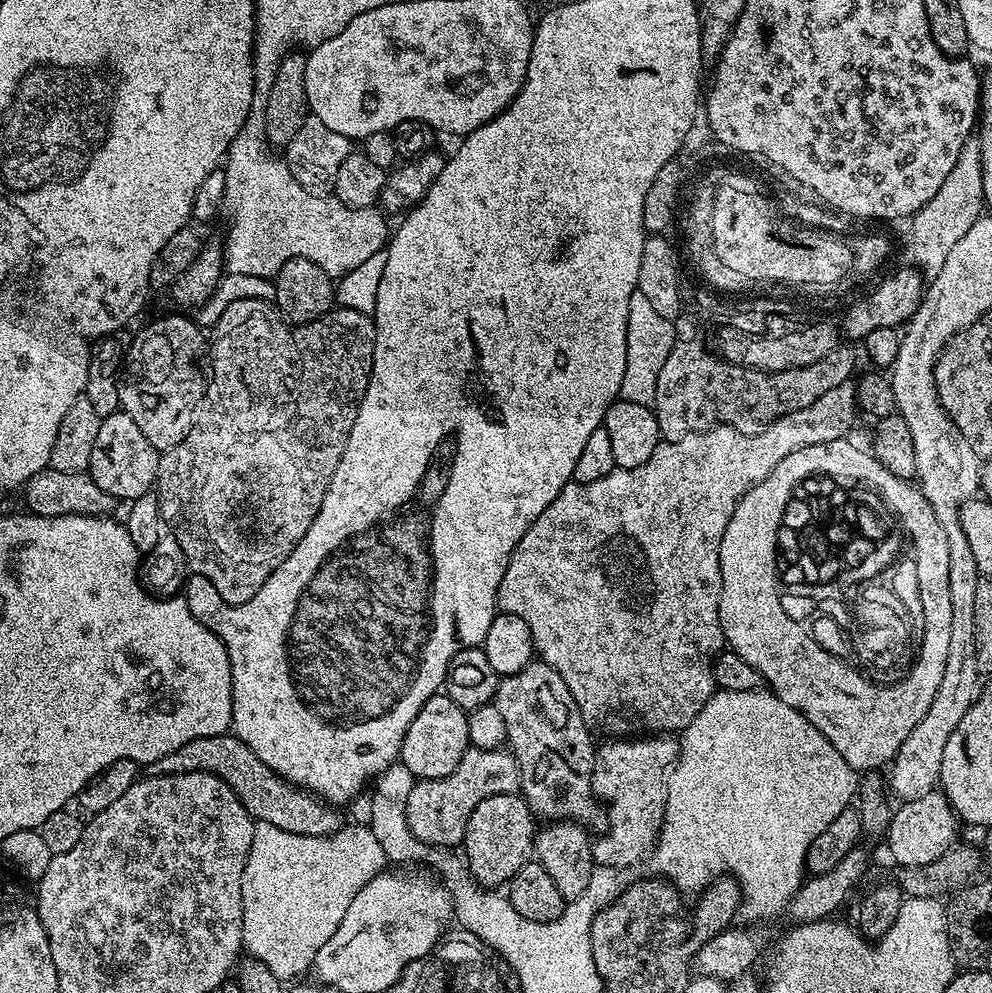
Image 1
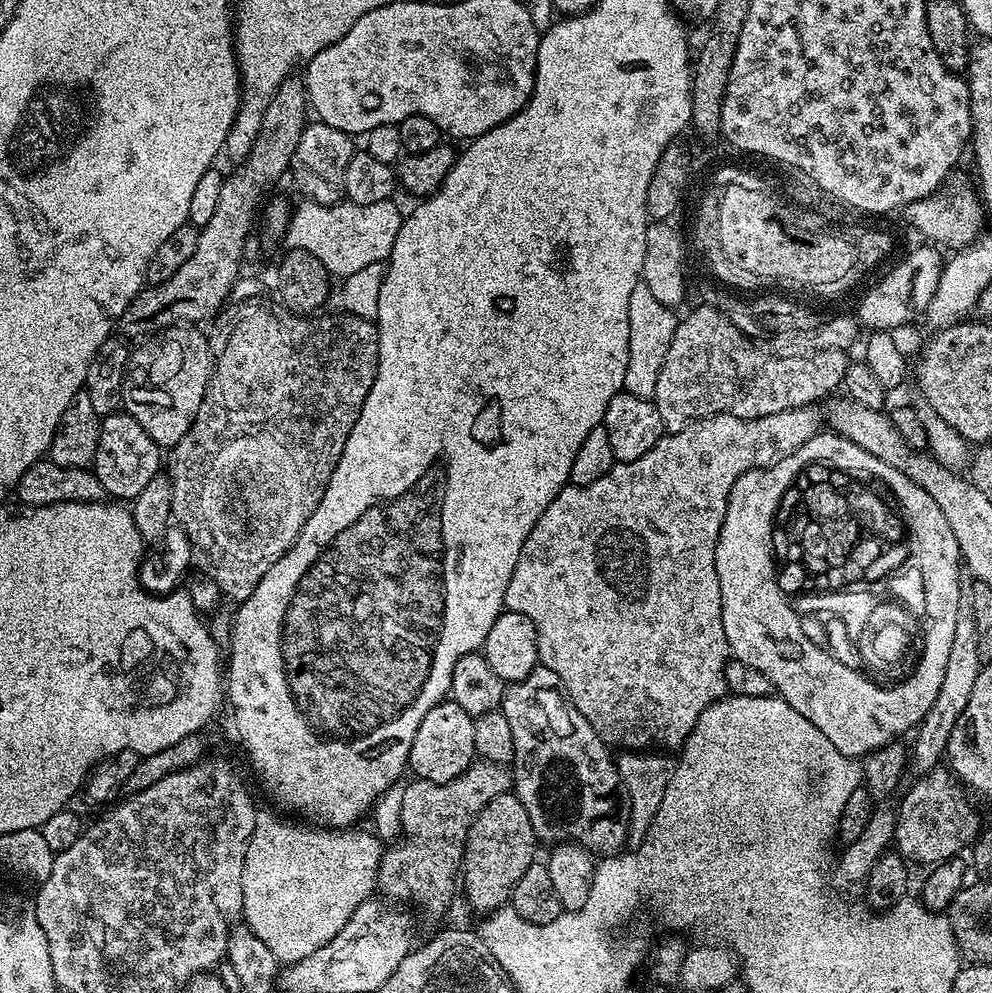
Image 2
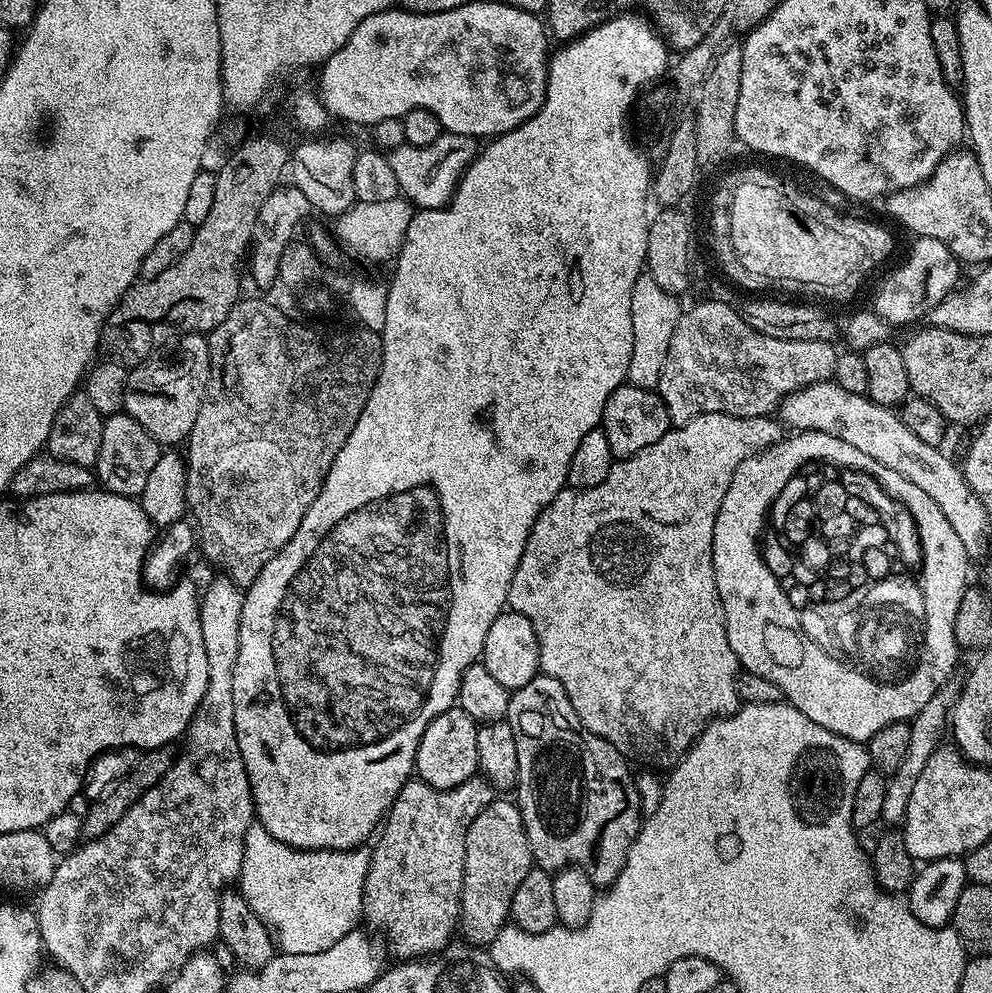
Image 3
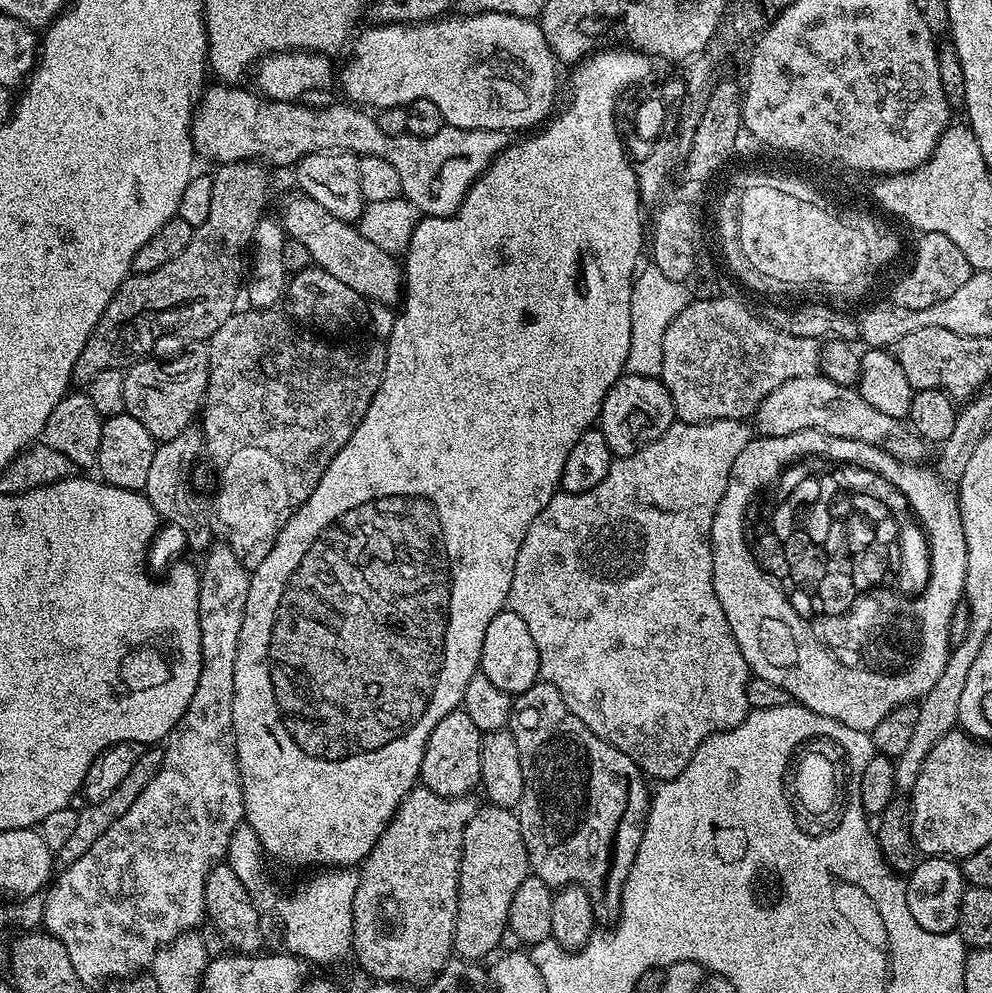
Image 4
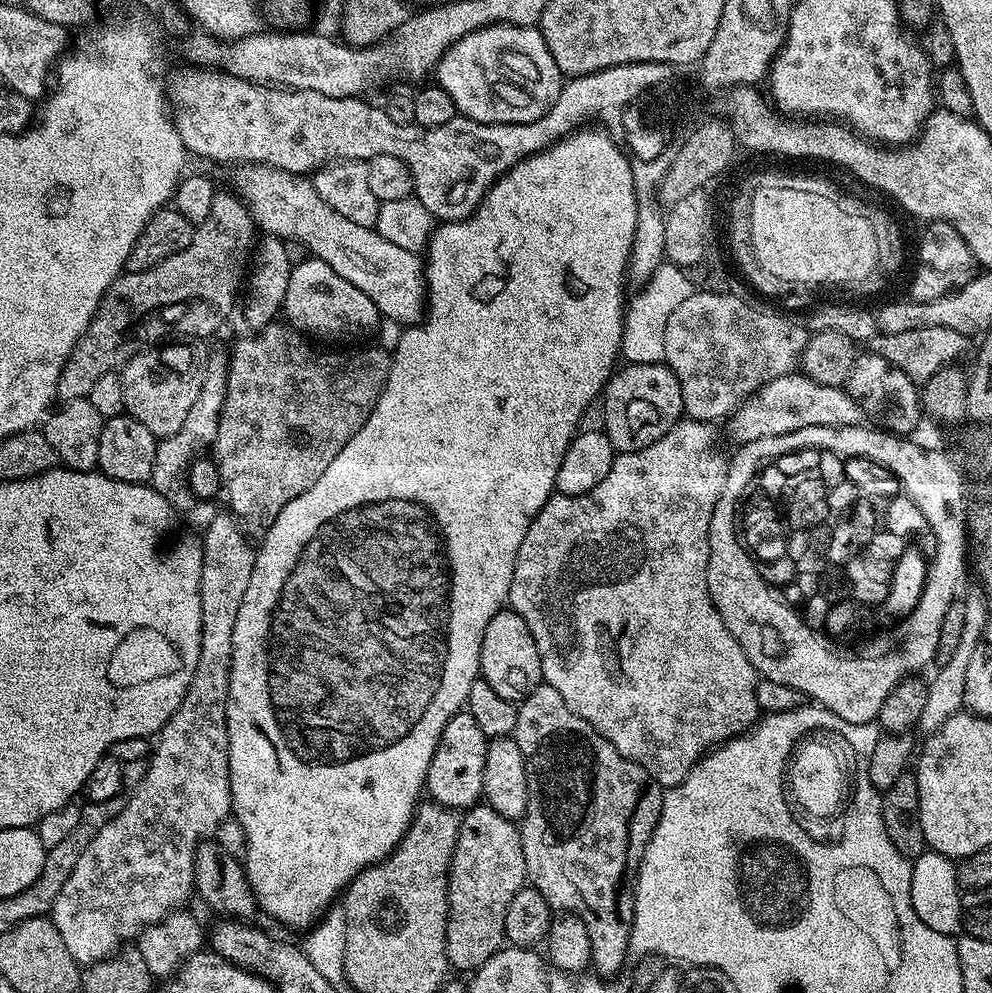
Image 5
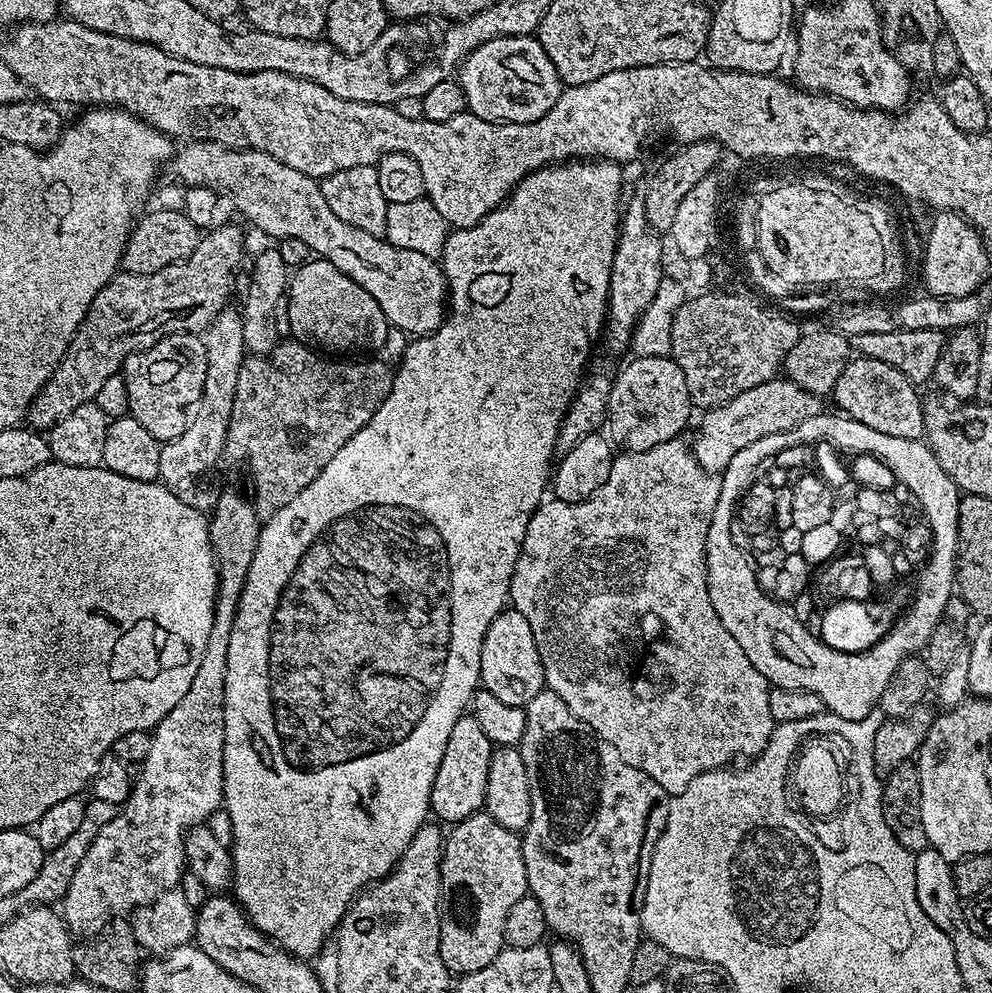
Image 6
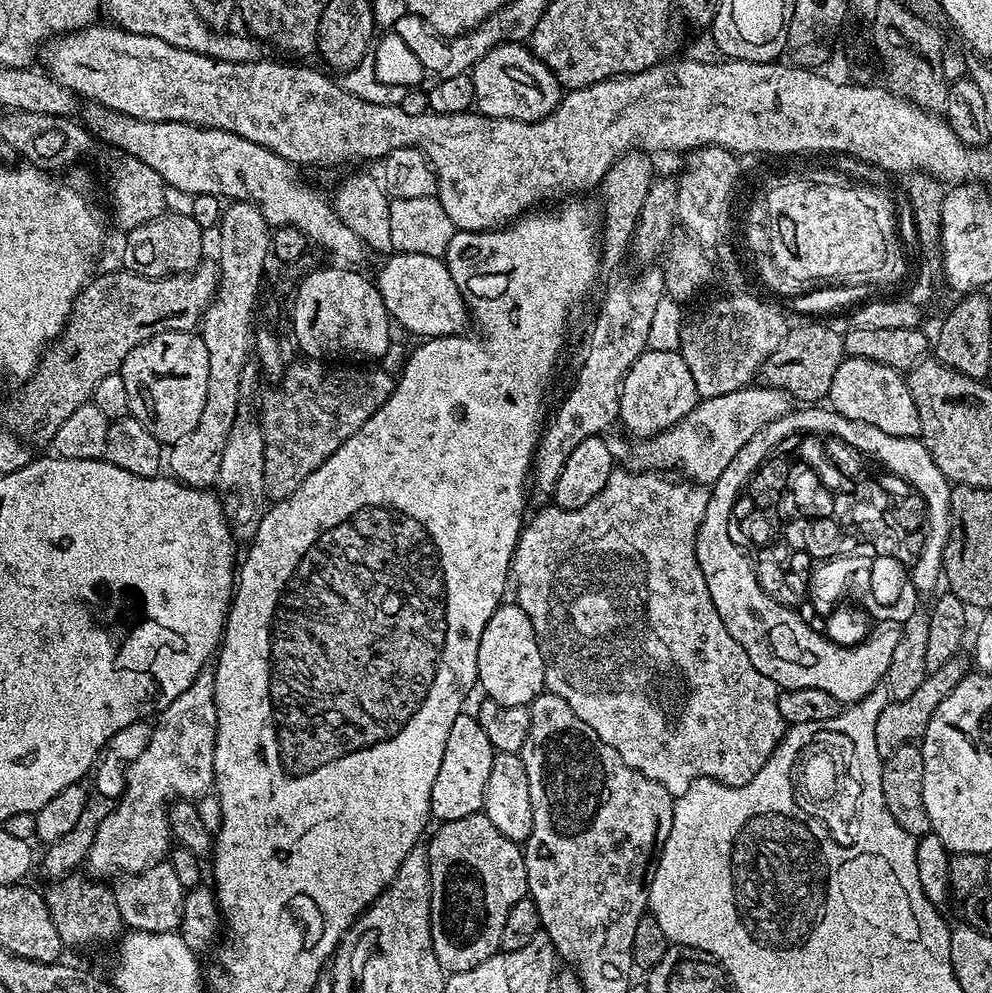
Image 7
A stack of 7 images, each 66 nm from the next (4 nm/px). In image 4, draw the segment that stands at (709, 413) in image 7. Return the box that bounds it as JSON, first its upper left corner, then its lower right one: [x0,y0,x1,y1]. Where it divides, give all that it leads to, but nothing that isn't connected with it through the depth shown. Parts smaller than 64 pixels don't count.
[754,374,926,462]

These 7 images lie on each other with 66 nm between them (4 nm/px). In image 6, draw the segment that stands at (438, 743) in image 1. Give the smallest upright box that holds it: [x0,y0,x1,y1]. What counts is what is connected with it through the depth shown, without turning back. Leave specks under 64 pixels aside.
[430,714,493,826]

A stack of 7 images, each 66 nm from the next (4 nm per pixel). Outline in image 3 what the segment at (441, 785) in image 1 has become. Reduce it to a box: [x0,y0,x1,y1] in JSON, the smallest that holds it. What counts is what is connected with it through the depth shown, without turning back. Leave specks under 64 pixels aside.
[362,774,497,961]

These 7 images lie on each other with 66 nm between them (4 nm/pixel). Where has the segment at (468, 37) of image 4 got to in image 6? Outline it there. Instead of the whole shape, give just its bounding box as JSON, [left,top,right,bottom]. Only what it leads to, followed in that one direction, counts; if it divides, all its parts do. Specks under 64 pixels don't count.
[458,36,562,124]

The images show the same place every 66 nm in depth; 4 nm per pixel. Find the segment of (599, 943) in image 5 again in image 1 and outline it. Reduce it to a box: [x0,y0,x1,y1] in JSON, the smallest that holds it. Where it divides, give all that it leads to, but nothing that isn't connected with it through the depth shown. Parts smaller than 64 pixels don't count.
[494,662,606,830]

